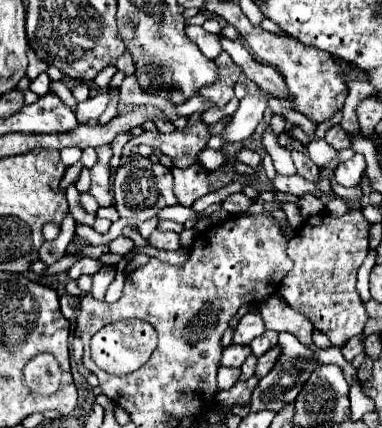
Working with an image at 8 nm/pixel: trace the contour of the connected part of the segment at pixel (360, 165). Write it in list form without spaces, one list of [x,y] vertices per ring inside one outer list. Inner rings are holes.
[[[354,154],[350,160],[340,162],[336,168],[336,180],[342,186],[358,186],[362,180],[362,174],[366,170],[366,160],[362,154]]]

